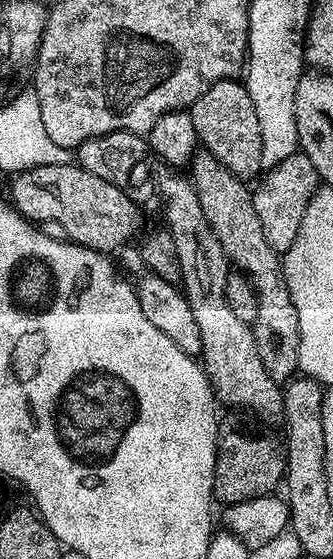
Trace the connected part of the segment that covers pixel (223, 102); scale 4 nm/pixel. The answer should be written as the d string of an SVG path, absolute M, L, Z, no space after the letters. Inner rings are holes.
M235 78L213 82L213 86L191 104L189 111L199 135L199 144L213 154L225 170L244 182L250 181L250 176L260 175L263 168L261 126L257 123L257 110L253 107L253 98L249 98L246 83Z

